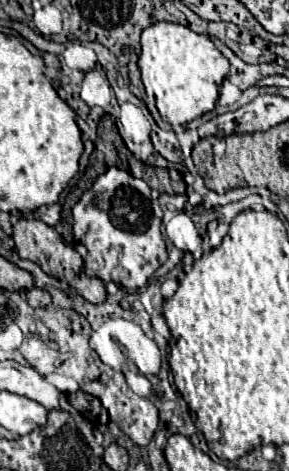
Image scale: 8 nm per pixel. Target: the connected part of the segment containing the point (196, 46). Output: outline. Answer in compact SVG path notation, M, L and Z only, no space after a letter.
M155 22L141 34L141 56L139 56L139 72L146 92L154 92L156 106L163 120L169 124L185 124L199 118L205 112L215 108L219 96L219 82L225 80L229 72L229 60L213 46L209 36L195 34L187 26L173 22Z

